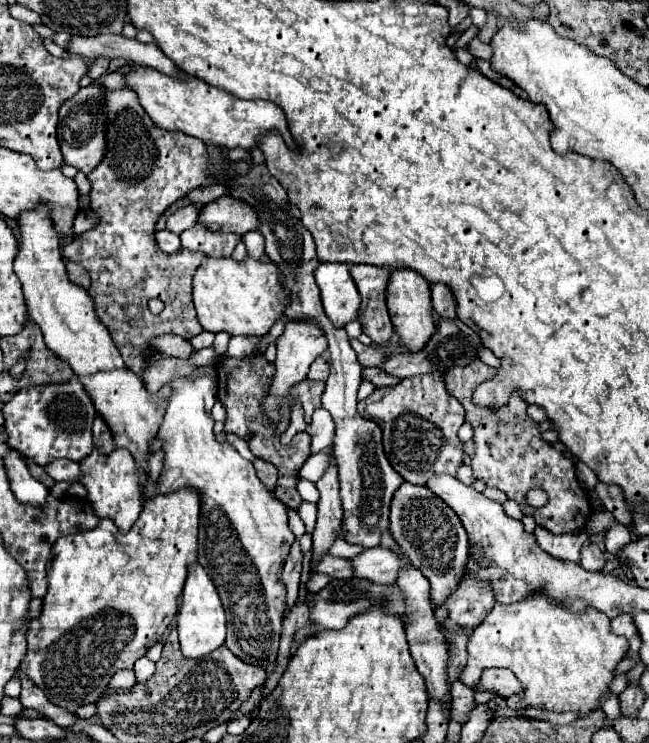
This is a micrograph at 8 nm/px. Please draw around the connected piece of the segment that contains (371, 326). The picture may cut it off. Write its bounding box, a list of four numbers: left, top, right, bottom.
[350,265,392,345]

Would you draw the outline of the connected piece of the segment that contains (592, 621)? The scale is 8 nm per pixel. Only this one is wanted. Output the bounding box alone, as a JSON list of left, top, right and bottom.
[460,589,628,717]

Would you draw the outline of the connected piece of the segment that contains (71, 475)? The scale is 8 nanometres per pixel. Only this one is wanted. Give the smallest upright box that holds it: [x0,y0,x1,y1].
[44,459,82,483]

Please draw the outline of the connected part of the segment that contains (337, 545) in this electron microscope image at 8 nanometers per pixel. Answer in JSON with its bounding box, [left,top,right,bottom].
[328,539,362,559]

